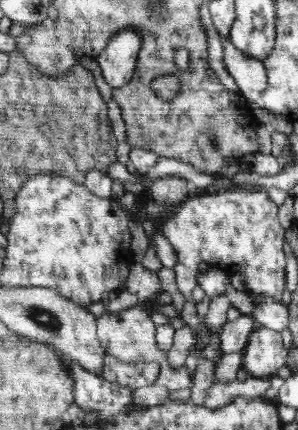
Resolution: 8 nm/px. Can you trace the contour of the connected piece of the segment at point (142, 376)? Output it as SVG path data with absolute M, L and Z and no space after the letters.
M106 354L99 375L110 383L135 390L154 384L159 373L160 364L156 361L130 363Z

